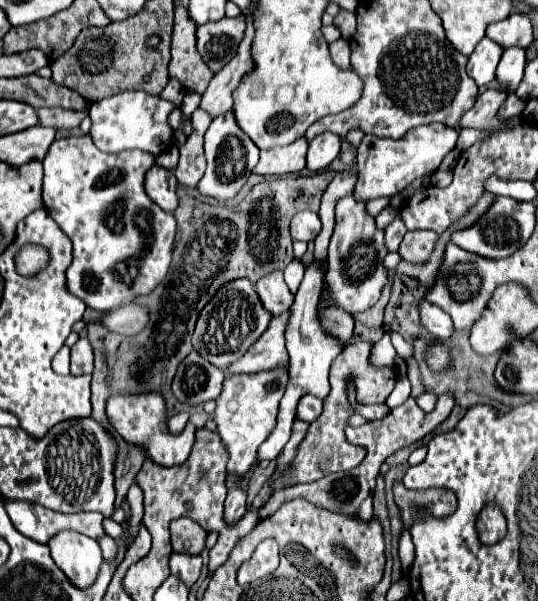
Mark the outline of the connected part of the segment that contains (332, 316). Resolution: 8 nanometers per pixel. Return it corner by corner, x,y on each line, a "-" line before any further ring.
326,306
326,310
320,310
320,312
326,312
326,318
320,318
320,324
322,324
326,330
334,332
336,336
340,336
340,340
344,340
344,344
346,344
348,338
352,336
352,328
354,328
354,320
350,318
350,314
344,314
342,310
330,310
330,306

